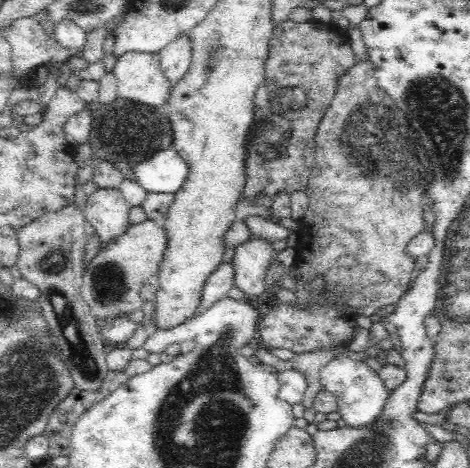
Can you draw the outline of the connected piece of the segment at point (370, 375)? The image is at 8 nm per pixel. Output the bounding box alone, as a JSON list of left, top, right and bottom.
[318,355,390,428]

